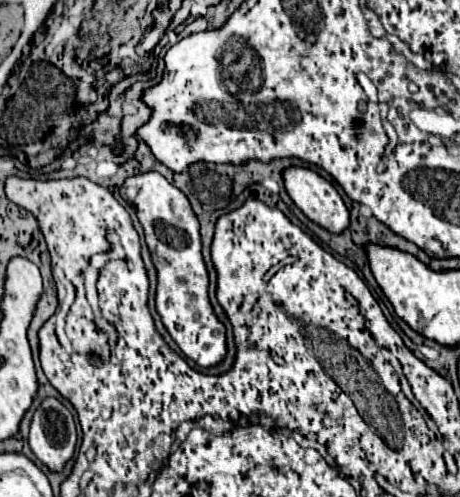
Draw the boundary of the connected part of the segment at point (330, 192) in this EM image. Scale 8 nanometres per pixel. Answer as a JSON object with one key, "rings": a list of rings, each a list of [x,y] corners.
{"rings":[[[290,167],[284,171],[284,185],[286,185],[288,195],[296,203],[296,207],[316,225],[328,229],[330,233],[342,233],[350,225],[350,213],[342,201],[340,193],[326,179],[322,179],[318,173],[304,169],[304,167]]]}

